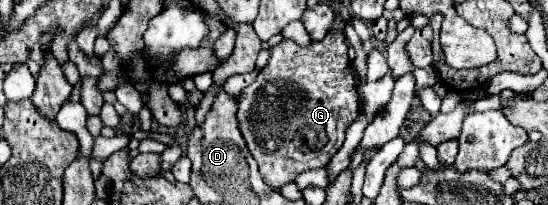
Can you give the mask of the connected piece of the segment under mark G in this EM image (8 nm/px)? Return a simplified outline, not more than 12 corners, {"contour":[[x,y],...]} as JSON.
{"contour":[[345,35],[285,39],[237,99],[263,181],[325,167],[359,115]]}

